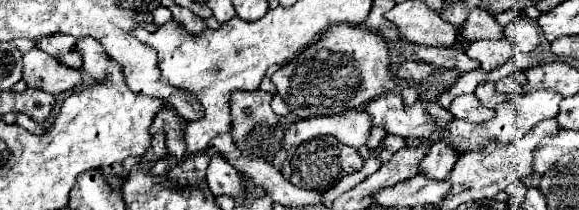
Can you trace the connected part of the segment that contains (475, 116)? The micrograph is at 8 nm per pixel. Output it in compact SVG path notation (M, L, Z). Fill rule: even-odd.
M459 95L451 107L449 107L449 113L455 117L455 119L465 119L469 123L483 123L483 121L489 121L495 117L495 111L493 109L485 109L475 95Z

